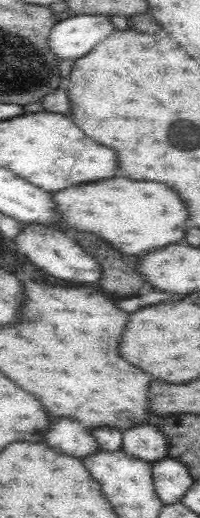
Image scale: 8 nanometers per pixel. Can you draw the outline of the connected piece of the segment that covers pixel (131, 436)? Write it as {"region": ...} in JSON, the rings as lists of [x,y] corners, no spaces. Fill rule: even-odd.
{"region":[[[146,424],[121,431],[121,449],[144,462],[154,463],[166,458],[166,438],[156,426]]]}

